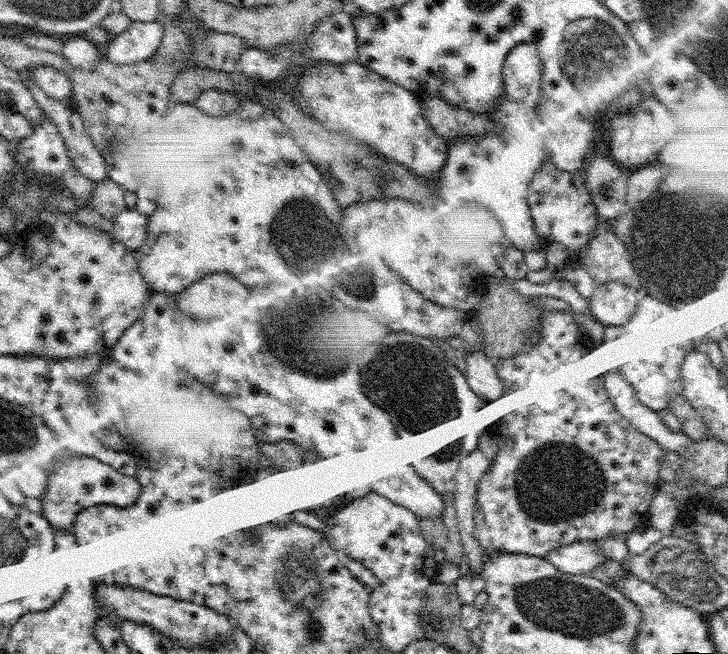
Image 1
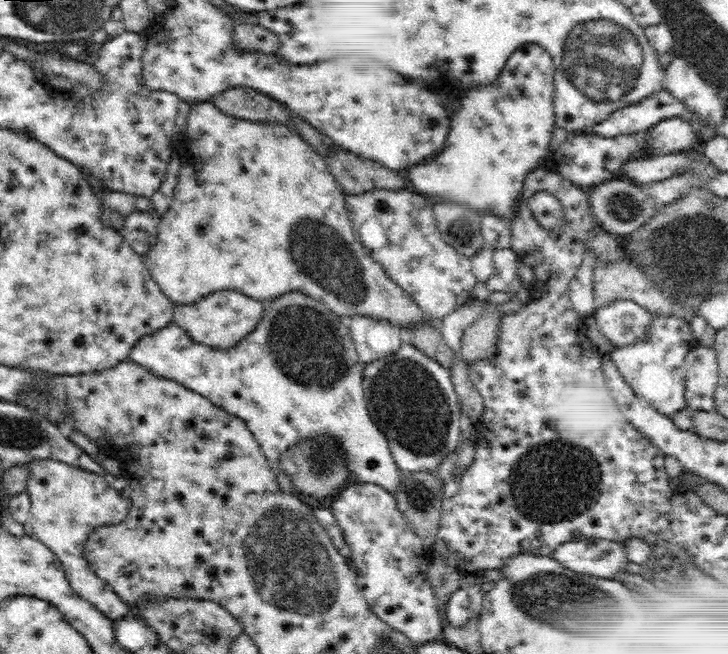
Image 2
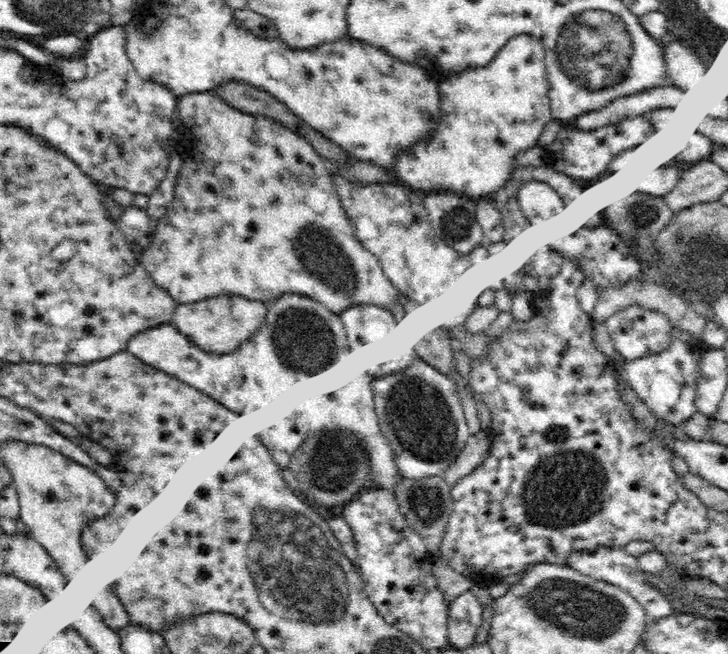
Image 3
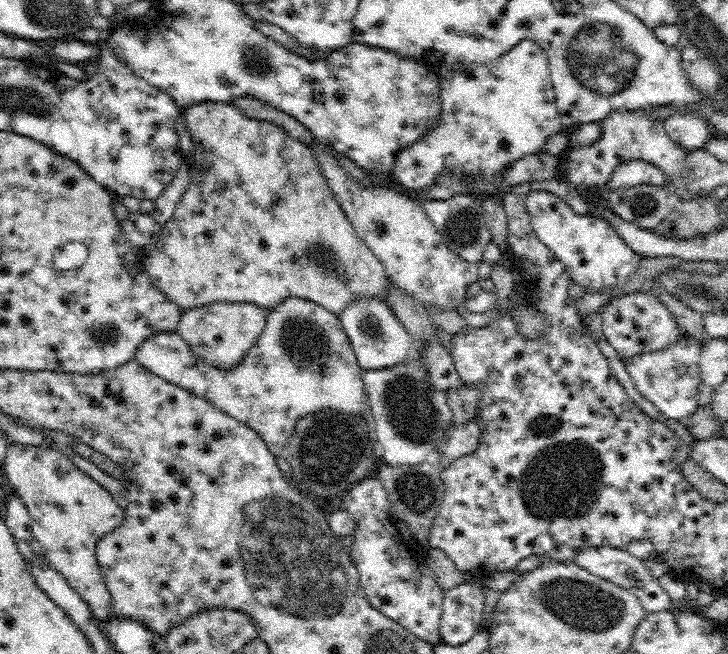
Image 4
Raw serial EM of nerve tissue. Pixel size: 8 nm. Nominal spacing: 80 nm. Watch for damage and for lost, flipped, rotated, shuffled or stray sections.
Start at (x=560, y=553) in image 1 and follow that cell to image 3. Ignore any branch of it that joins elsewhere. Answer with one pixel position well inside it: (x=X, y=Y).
(x=613, y=566)

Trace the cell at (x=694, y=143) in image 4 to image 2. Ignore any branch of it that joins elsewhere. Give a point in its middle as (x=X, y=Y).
(x=673, y=136)

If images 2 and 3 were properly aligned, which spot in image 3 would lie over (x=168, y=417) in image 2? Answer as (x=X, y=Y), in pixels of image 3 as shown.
(x=160, y=408)

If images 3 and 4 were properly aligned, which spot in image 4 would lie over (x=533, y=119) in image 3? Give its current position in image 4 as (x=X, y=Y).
(x=540, y=127)

